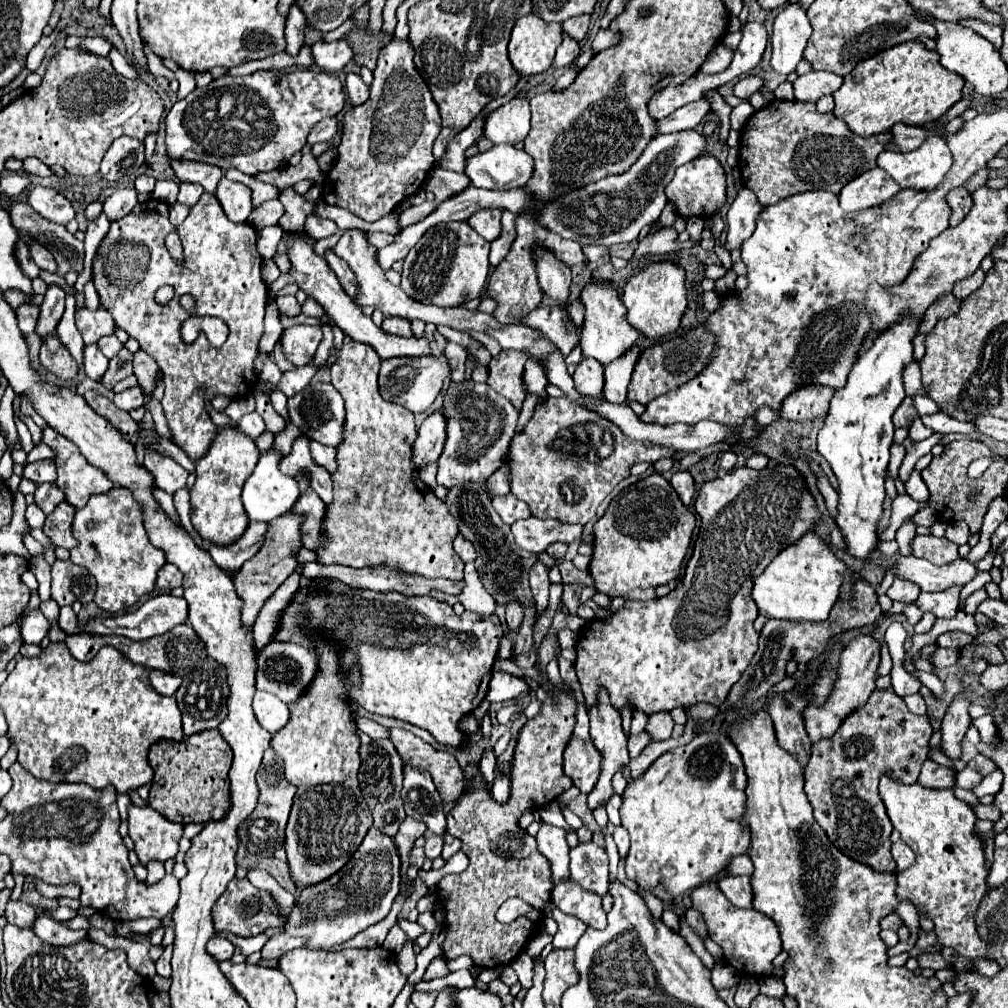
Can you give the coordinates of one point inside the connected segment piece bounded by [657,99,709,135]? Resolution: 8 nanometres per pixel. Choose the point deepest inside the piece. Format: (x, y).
(692, 114)

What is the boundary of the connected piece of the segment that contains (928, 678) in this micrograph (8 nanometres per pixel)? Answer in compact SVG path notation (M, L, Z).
M913 671L911 673L915 679L919 679L925 687L929 687L933 691L933 695L941 695L943 693L943 683L933 675L933 673L927 673L927 671Z

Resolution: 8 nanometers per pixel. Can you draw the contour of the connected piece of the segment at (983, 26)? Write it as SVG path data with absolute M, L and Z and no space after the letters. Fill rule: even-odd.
M974 19L961 20L960 24L972 28L976 33L993 43L998 50L1001 48L1003 43L1003 30L1001 27Z

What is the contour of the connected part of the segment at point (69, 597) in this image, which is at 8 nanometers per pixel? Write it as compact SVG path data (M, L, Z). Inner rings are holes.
M55 561L51 565L51 599L59 607L75 601L87 605L95 597L95 579L71 561Z

